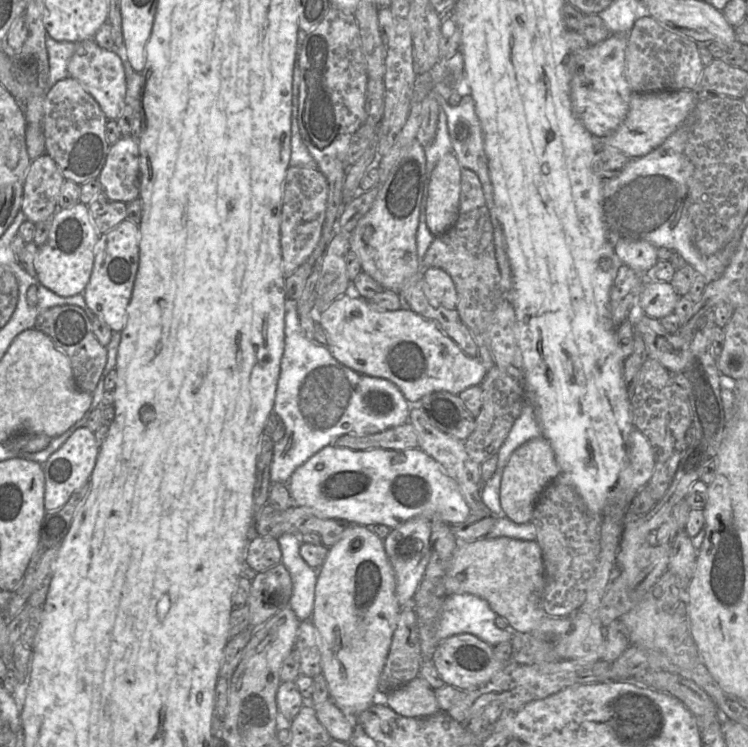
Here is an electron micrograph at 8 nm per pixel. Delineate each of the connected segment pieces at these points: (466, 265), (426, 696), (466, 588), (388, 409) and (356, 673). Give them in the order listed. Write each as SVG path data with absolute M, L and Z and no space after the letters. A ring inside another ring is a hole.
M470 169L461 170L458 218L446 233L435 237L422 259L422 267L441 268L451 276L458 295L457 312L470 330L478 347L478 358L488 372L495 366L490 352L489 325L500 301L507 298L501 287L491 213L479 178Z
M418 676L388 693L386 705L404 717L424 717L441 711L434 691Z
M483 537L471 542L457 542L457 547L454 551L447 573L443 579L443 590L445 595L465 593L465 594L475 595L485 600L489 604L493 612L495 612L497 615L501 616L508 622L508 625L511 630L516 631L518 633L530 634L536 628L542 615L547 615L542 610L541 602L540 602L545 584L546 584L546 579L545 579L542 550L536 540L527 541L527 540L519 540L519 539L509 538L509 537L498 537L498 538Z
M295 304L285 314L284 351L273 411L280 417L285 435L274 444L270 468L272 483L288 483L293 472L322 448L344 435L362 437L408 423L412 405L389 380L358 373L337 361L329 349L305 337Z
M349 524L342 537L331 547L319 569L315 586L312 618L321 653L322 674L330 699L352 722L373 704L379 676L383 670L401 606L396 597L393 568L384 550L383 540L365 525Z

